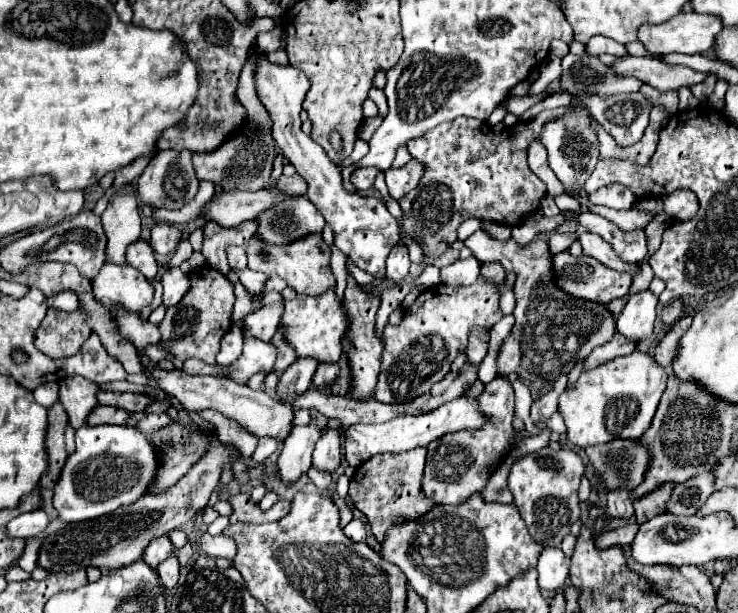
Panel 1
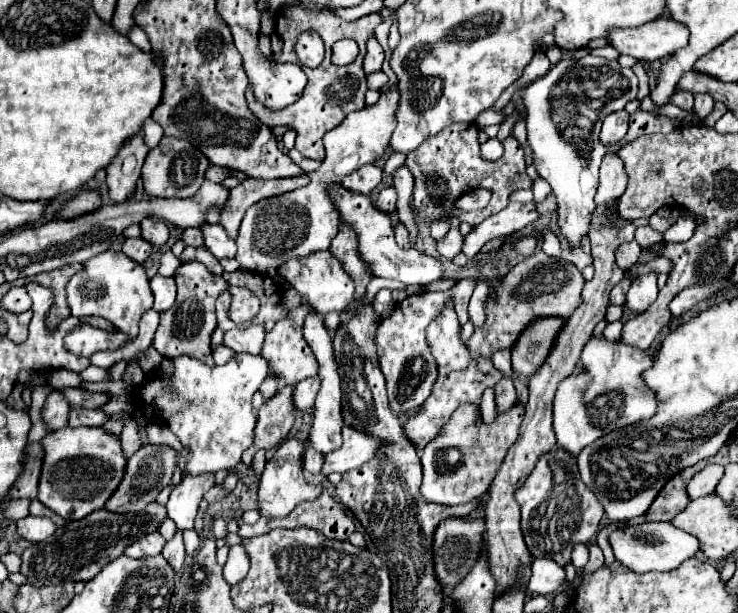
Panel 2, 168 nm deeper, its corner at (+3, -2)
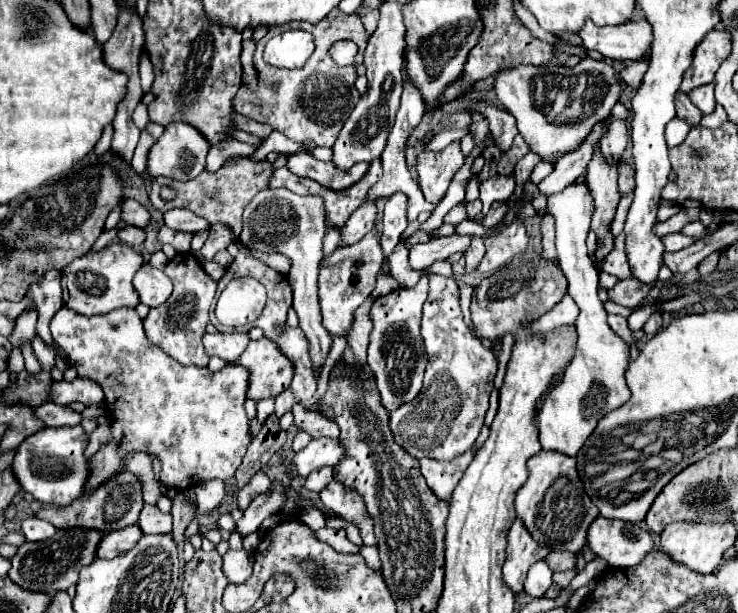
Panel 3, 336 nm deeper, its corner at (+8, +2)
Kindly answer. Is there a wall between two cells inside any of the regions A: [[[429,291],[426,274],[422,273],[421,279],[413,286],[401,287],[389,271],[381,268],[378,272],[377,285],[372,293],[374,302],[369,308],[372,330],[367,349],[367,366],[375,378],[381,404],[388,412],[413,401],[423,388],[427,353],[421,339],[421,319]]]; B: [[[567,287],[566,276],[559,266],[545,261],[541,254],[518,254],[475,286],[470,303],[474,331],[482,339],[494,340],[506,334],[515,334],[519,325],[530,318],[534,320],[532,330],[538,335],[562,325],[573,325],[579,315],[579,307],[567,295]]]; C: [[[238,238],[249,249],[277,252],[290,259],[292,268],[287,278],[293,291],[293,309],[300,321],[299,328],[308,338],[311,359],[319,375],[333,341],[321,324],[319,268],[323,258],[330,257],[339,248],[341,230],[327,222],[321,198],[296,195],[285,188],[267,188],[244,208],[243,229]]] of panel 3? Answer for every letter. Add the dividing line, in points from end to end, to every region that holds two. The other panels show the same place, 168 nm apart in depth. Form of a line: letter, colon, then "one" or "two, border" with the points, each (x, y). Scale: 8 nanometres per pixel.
A: two, border (399, 287), (386, 293), (374, 298)
B: two, border (566, 294), (552, 308), (534, 320)
C: two, border (327, 222), (321, 244), (323, 257)

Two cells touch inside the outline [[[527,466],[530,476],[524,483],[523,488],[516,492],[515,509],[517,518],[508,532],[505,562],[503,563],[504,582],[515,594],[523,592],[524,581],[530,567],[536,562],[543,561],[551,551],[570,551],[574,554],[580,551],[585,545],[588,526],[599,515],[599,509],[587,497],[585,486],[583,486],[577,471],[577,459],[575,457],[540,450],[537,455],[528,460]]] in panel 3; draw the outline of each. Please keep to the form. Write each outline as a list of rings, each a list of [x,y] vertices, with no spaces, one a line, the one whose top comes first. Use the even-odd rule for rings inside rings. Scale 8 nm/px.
[[[540,450],[527,462],[530,476],[516,492],[517,518],[524,521],[532,537],[551,551],[576,554],[585,545],[588,526],[599,515],[599,509],[587,497],[585,486],[577,471],[577,459],[558,452]]]
[[[516,518],[508,532],[503,563],[504,582],[513,593],[523,592],[524,581],[530,567],[536,562],[543,561],[550,552],[551,549],[547,545],[540,544],[540,541],[532,537],[524,521]]]

